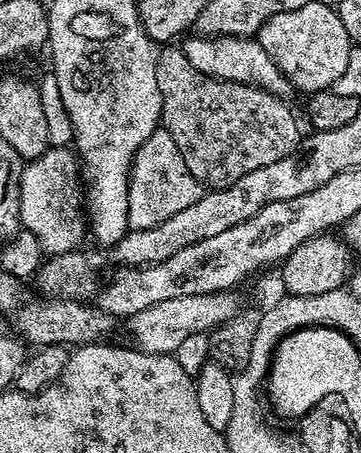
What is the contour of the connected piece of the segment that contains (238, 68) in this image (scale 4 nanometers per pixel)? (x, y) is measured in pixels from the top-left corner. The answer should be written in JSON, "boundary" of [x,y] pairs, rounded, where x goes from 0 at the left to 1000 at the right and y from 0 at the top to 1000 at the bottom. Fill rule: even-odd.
{"boundary":[[[521,79],[504,93],[501,106],[546,157],[615,179],[706,188],[715,196],[731,196],[770,214],[803,216],[803,205],[812,205],[806,177],[778,159],[767,139],[756,139],[756,130],[745,130],[745,121],[734,121],[734,104],[723,104],[723,95],[706,82],[537,79]]]}

